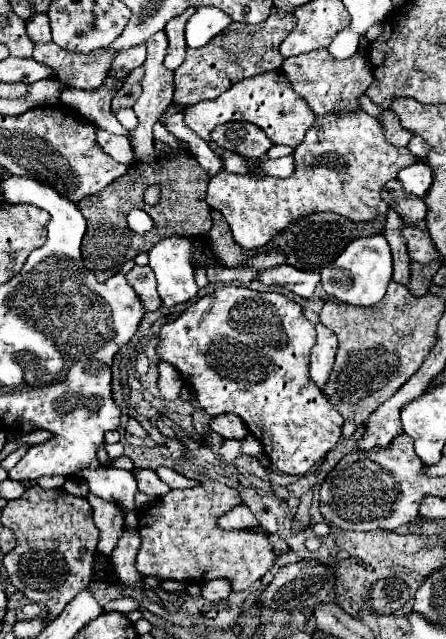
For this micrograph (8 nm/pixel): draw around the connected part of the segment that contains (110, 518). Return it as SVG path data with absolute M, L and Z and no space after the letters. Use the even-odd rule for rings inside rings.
M87 495L87 501L93 507L93 519L95 519L95 527L99 529L99 543L97 543L97 551L103 553L107 559L111 557L119 537L123 535L123 511L105 499L99 499L97 495Z

